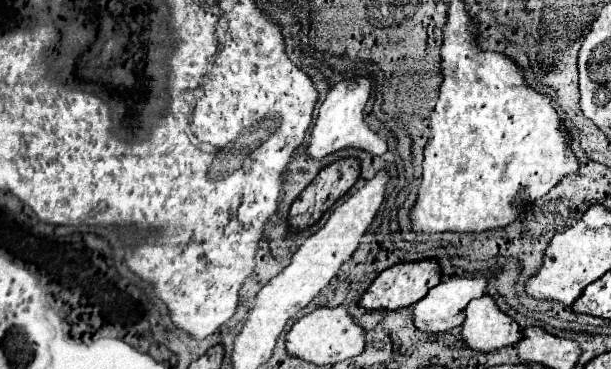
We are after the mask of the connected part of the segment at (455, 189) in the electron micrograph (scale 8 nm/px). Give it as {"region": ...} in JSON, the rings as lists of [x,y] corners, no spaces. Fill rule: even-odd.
{"region":[[[446,21],[444,25],[444,45],[440,49],[444,81],[436,107],[430,113],[430,139],[424,147],[422,181],[416,203],[410,209],[414,233],[482,233],[506,227],[520,213],[516,197],[536,201],[546,195],[556,181],[578,169],[578,161],[568,149],[568,135],[560,127],[550,99],[526,87],[520,67],[516,67],[512,59],[506,59],[502,53],[478,49],[468,29],[470,21]]]}

